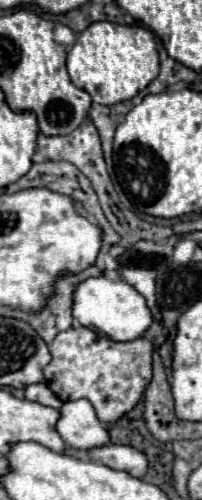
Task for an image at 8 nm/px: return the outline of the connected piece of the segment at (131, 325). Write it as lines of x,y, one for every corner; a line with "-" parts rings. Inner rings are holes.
104,276
88,278
86,282
78,284
78,288
74,290
74,318
82,326
98,330
116,342
136,340
152,324
152,314
146,306
144,296
136,292
136,288
128,282
112,282

